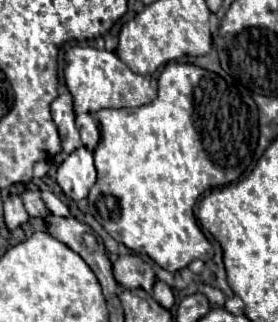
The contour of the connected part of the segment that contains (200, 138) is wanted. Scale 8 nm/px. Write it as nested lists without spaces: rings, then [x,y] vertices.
[[[168,63],[165,65],[160,76],[158,78],[158,97],[148,103],[148,105],[142,105],[142,107],[126,107],[126,109],[100,109],[96,113],[96,119],[98,119],[98,125],[100,125],[100,143],[98,143],[98,149],[94,151],[94,165],[96,165],[96,171],[98,171],[98,181],[96,185],[90,189],[90,195],[88,195],[88,213],[118,241],[118,243],[124,243],[128,249],[132,249],[134,253],[140,253],[140,255],[148,255],[150,259],[154,259],[162,269],[166,271],[178,271],[178,269],[184,269],[188,263],[196,261],[196,259],[202,259],[202,261],[208,261],[214,257],[214,249],[210,245],[210,241],[204,237],[204,233],[200,231],[196,219],[194,219],[194,205],[198,201],[198,197],[212,189],[212,187],[220,187],[220,185],[228,185],[236,179],[240,179],[246,169],[250,167],[252,163],[252,157],[254,157],[254,149],[258,145],[258,111],[256,111],[256,103],[254,99],[250,97],[250,93],[246,95],[230,95],[228,91],[228,85],[226,81],[212,73],[212,71],[206,71],[206,69],[200,69],[196,65],[190,65],[190,63]]]

